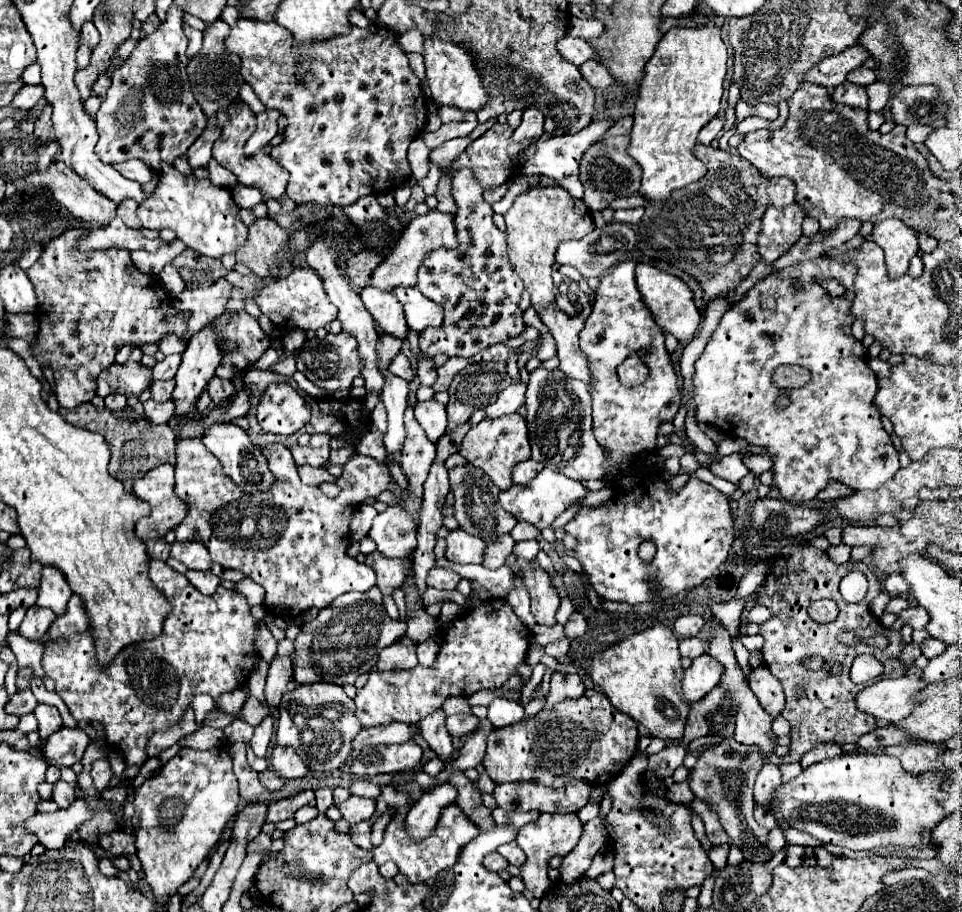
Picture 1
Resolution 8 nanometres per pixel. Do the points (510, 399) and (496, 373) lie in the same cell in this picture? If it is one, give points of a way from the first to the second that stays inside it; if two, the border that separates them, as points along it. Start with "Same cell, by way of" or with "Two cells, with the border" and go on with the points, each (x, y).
Two cells, with the border (485, 409), (489, 406), (489, 403), (494, 403), (498, 399), (498, 396), (508, 386), (510, 386), (510, 384), (512, 384), (513, 381)

